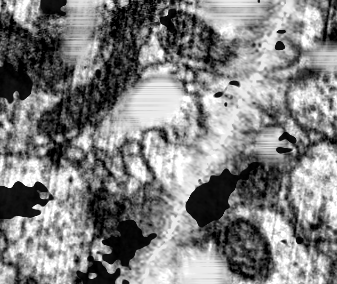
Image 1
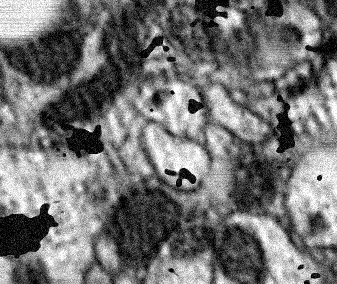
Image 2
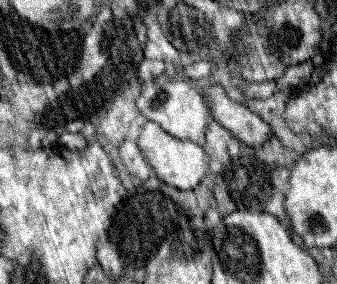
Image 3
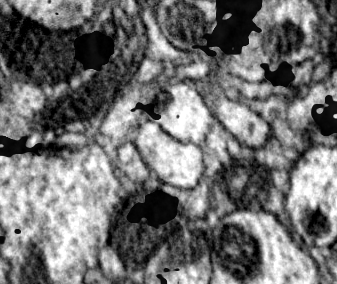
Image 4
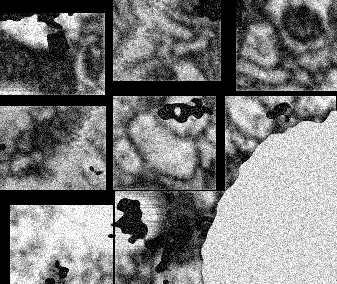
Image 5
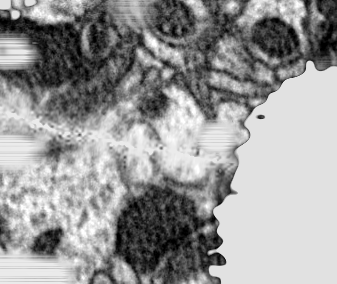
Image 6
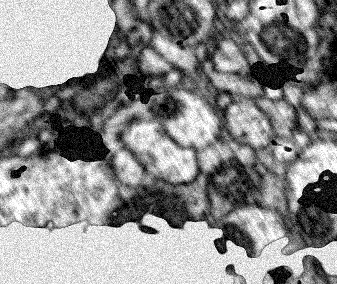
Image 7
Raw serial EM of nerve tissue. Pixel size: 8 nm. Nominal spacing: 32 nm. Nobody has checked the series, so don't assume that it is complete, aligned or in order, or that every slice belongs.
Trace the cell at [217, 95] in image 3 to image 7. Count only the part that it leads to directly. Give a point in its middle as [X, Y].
[247, 124]

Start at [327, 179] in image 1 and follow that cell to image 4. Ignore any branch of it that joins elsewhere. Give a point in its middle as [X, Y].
[328, 197]

